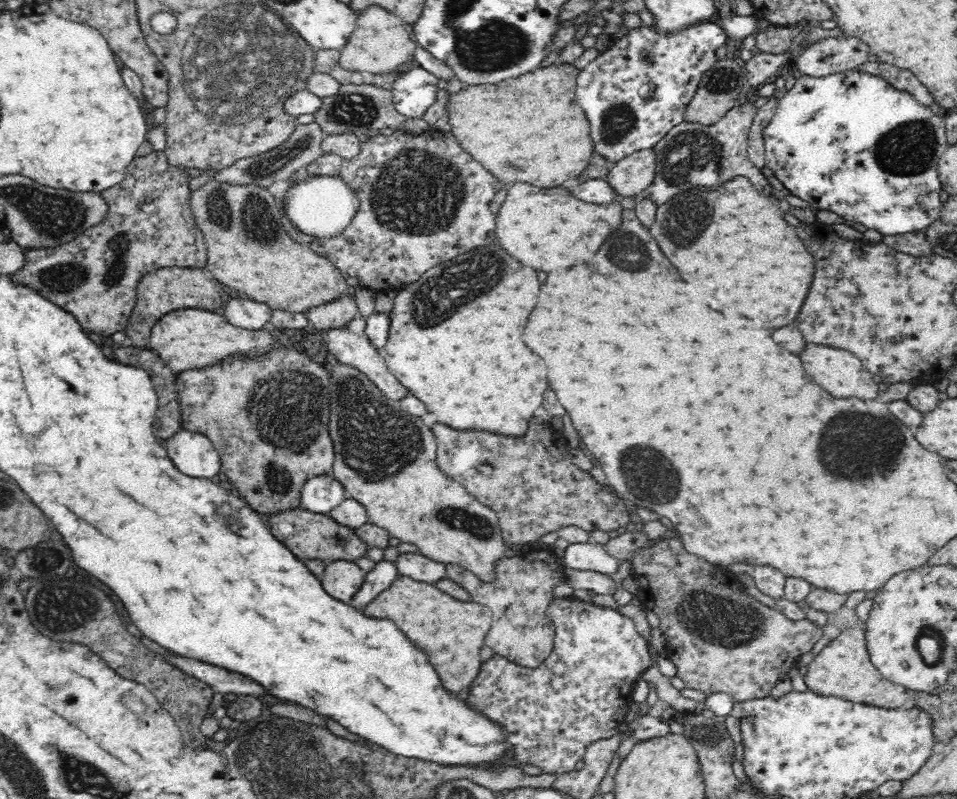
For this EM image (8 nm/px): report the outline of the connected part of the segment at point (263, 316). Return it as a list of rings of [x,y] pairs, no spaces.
[[[232,298],[224,308],[228,322],[246,330],[260,330],[266,322],[271,322],[272,313],[273,309],[266,304],[248,298]]]

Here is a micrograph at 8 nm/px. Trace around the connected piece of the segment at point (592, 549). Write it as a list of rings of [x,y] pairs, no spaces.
[[[594,542],[569,544],[562,555],[561,562],[568,568],[591,570],[607,575],[618,572],[621,563],[617,558],[610,556],[603,545]]]

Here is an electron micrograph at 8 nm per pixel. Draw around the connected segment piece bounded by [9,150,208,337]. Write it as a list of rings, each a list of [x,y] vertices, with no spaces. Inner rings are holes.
[[[153,150],[146,156],[136,157],[120,184],[100,192],[109,206],[108,214],[101,223],[81,232],[72,242],[24,250],[24,266],[9,277],[16,284],[37,290],[51,303],[72,313],[86,333],[96,332],[110,337],[114,332],[125,330],[136,304],[137,282],[145,274],[164,267],[202,268],[206,264],[208,256],[204,235],[196,226],[190,209],[190,179],[185,169],[167,161],[165,151]]]

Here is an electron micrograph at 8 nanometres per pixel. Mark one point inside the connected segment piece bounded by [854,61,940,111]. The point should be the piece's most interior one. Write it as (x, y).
(902, 79)

